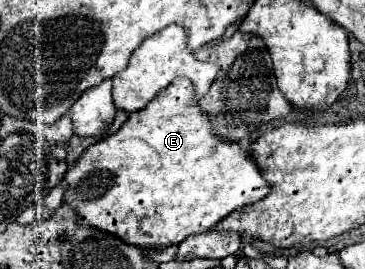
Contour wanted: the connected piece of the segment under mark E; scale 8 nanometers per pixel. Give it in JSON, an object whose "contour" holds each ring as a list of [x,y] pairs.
{"contour":[[[177,77],[169,87],[165,87],[151,103],[147,103],[141,111],[135,111],[129,115],[129,119],[121,125],[121,129],[117,133],[111,133],[107,135],[105,139],[93,143],[91,147],[87,147],[81,157],[69,165],[65,177],[63,177],[63,183],[67,185],[65,189],[65,195],[63,195],[63,203],[67,203],[75,217],[79,219],[77,225],[83,225],[83,227],[95,227],[103,233],[109,233],[117,239],[123,239],[125,243],[129,245],[135,245],[135,247],[141,247],[141,249],[163,249],[167,245],[179,245],[181,241],[185,241],[189,235],[197,235],[197,233],[205,233],[209,229],[213,229],[223,217],[227,217],[229,213],[233,213],[235,209],[239,207],[245,207],[245,205],[251,205],[251,203],[257,203],[261,201],[267,193],[269,193],[269,183],[259,175],[259,167],[257,163],[251,159],[251,155],[243,149],[243,143],[227,143],[223,139],[219,139],[211,127],[209,127],[209,115],[205,115],[199,107],[199,103],[195,101],[195,93],[193,93],[193,83],[187,81],[185,77]]]}

